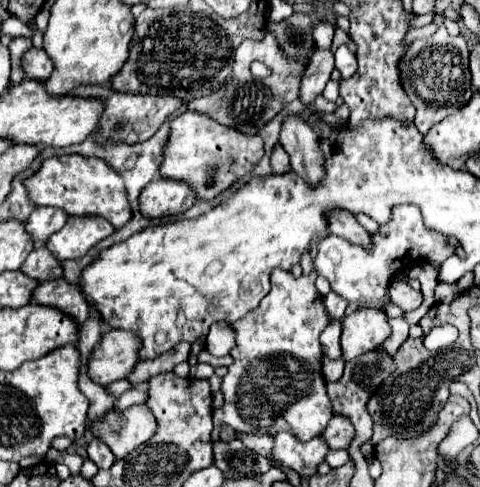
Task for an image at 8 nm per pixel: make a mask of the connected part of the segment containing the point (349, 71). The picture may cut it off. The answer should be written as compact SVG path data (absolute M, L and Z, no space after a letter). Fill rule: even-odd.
M340 45L336 49L336 69L342 73L342 79L348 79L356 73L356 55L346 47L346 45Z

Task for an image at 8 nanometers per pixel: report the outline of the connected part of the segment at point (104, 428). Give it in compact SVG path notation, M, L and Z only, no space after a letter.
M132 405L124 413L108 411L104 419L92 423L92 433L106 441L116 459L124 459L132 449L146 443L156 431L156 421L146 405Z

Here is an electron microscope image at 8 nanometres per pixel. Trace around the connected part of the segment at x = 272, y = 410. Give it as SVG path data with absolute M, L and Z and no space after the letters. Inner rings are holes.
M274 269L270 283L272 289L260 301L260 305L234 323L236 347L230 351L234 363L228 367L228 373L222 379L224 407L214 413L214 431L218 431L220 421L248 435L278 435L288 431L300 441L310 441L326 429L334 415L326 395L326 383L320 373L322 349L318 341L324 327L330 323L330 315L324 307L324 297L314 287L314 277L296 279L290 271Z

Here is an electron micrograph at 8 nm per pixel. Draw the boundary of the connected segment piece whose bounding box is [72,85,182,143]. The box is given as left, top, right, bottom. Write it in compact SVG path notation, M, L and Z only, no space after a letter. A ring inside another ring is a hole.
M82 85L72 91L78 97L100 97L106 99L106 107L100 119L100 129L98 131L98 141L112 139L112 141L124 141L124 143L140 143L150 139L160 125L182 107L182 99L178 97L146 97L146 95L130 95L130 93L116 93L108 91L104 85Z

